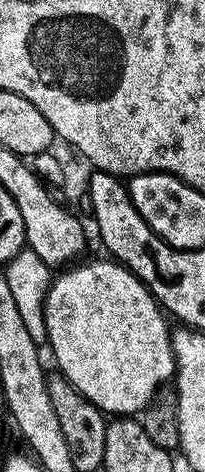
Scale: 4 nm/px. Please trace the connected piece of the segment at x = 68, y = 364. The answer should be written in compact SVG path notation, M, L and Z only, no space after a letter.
M103 258L98 260L97 263L84 263L81 267L69 266L67 269L64 269L69 269L69 271L61 270L59 272L61 275L57 274L53 278L52 286L48 289L48 295L44 298L44 333L46 343L52 346L52 355L56 358L57 365L60 366L57 367L59 374L68 379L70 385L74 385L74 389L78 389L78 393L82 393L82 397L90 400L99 411L104 412L105 416L136 417L157 398L156 390L167 379L169 382L176 374L176 353L175 349L172 348L172 331L170 330L170 326L168 327L169 320L166 318L160 304L157 303L156 298L152 296L151 289L134 272L128 270L128 268L113 261L111 258Z

